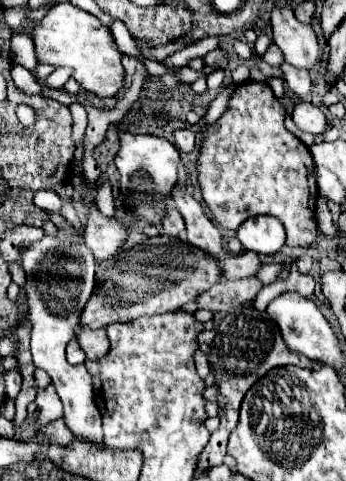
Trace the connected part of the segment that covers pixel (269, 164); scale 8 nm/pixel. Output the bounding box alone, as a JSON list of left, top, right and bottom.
[198,81,318,247]

